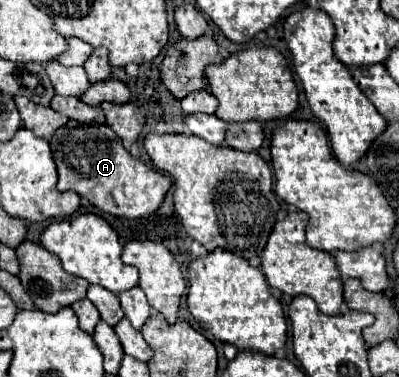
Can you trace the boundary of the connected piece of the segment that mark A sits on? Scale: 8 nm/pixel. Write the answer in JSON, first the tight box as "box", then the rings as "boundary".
{"box":[50,125,172,219],"boundary":[[[108,125],[60,127],[50,139],[50,149],[58,169],[58,191],[76,191],[94,207],[114,217],[138,219],[154,213],[172,185],[166,173],[132,157]]]}

